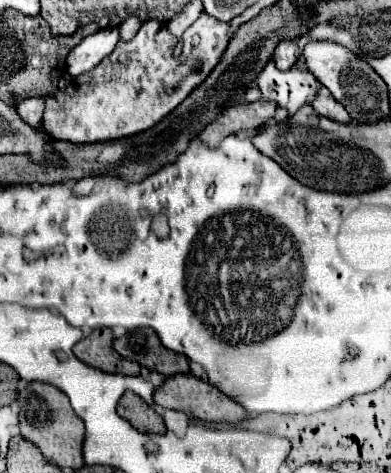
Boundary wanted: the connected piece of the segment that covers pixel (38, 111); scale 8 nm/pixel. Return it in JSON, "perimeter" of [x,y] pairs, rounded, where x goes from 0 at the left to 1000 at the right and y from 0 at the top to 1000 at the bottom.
{"perimeter":[[[72,205],[72,209],[56,214],[56,222],[46,218],[41,230],[46,230],[46,239],[61,247],[66,260],[97,268],[97,264],[102,264],[107,235],[113,235],[113,209],[107,209],[107,205]]]}

